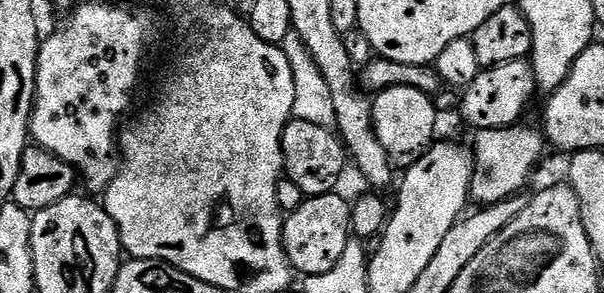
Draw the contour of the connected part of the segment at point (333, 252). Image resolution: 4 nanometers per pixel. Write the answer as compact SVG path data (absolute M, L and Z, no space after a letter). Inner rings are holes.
M339 192L330 194L316 194L304 197L303 203L286 215L283 223L283 247L287 253L287 258L291 261L292 267L296 271L300 270L300 275L313 275L329 272L341 259L346 245L353 239L351 226L352 203L343 199Z

